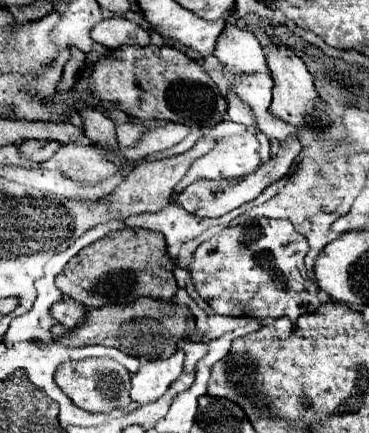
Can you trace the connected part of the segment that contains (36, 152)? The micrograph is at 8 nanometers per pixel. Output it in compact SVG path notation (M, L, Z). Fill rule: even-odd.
M32 139L22 143L22 153L34 161L50 159L62 147L60 141L46 141L46 139Z

